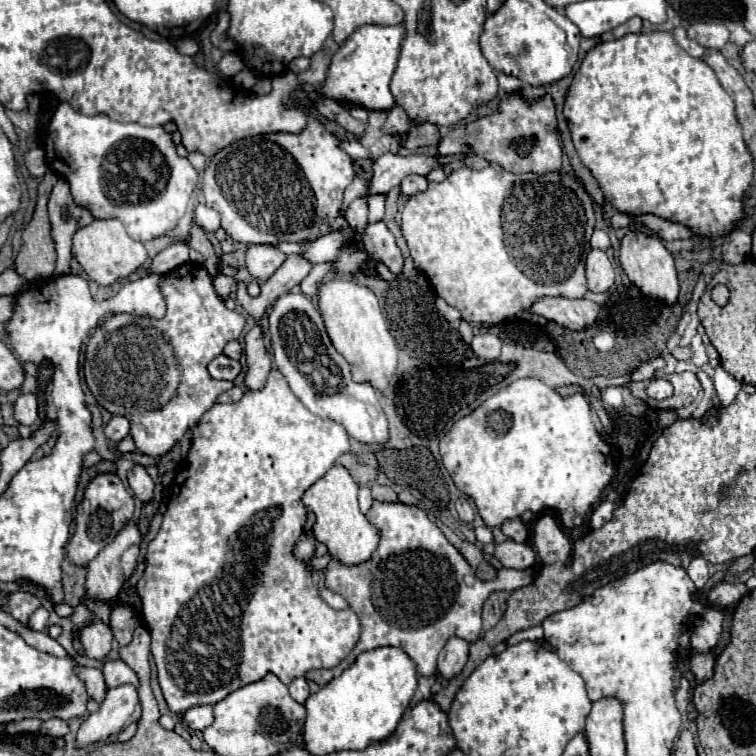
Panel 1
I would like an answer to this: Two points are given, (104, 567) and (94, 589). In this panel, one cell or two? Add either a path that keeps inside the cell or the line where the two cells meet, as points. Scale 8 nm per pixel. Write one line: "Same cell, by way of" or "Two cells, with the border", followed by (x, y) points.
Same cell, by way of (95, 575)

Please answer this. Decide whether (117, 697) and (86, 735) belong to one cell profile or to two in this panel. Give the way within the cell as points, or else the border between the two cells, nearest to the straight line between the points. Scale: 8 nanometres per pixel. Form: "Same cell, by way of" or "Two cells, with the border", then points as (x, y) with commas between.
Same cell, by way of (104, 716)

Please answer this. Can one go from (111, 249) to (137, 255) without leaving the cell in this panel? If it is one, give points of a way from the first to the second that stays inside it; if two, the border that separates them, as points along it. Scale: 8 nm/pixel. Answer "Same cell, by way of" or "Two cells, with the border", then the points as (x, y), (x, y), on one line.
Same cell, by way of (125, 250)

